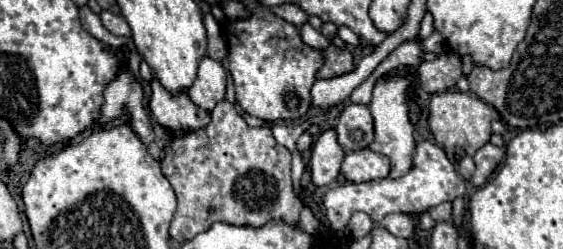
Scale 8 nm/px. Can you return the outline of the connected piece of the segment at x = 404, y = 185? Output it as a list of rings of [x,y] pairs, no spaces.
[[[421,141],[415,147],[415,157],[413,157],[413,169],[401,177],[401,179],[373,179],[365,183],[343,183],[337,185],[335,189],[329,189],[323,197],[323,207],[325,215],[335,231],[343,231],[351,219],[353,213],[363,211],[367,213],[375,223],[379,223],[385,215],[389,213],[425,213],[427,209],[453,201],[457,197],[465,195],[465,179],[457,173],[455,165],[447,159],[445,151],[437,147],[435,143]]]

